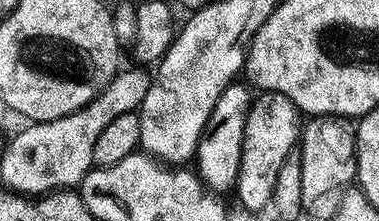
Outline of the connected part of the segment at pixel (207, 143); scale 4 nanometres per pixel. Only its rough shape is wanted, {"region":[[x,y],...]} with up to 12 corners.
{"region":[[244,81],[223,88],[197,144],[196,173],[232,191],[241,167]]}

